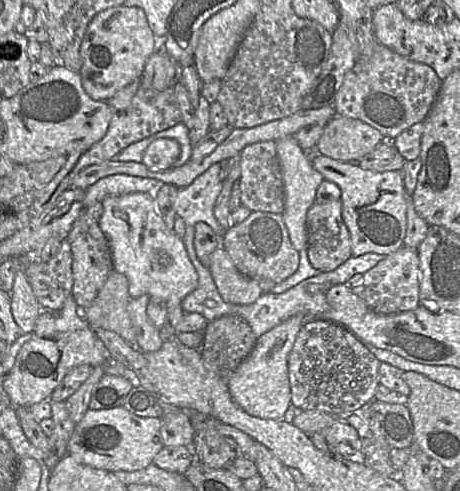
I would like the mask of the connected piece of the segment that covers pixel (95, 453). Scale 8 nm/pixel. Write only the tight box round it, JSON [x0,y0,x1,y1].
[68,405,163,473]

